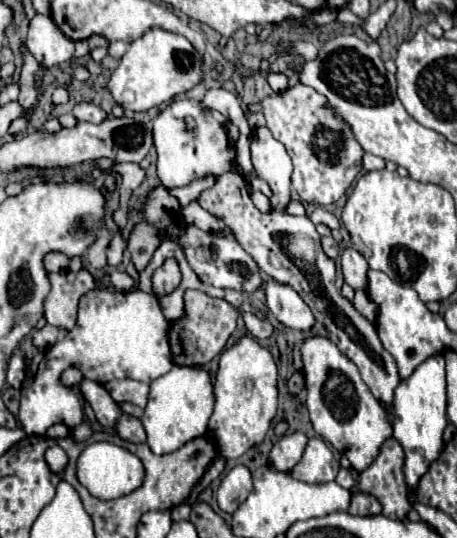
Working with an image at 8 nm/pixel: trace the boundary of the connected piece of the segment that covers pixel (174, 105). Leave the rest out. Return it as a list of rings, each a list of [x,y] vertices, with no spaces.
[[[182,98],[170,102],[170,106],[162,108],[153,121],[153,143],[158,152],[156,174],[166,188],[188,186],[192,180],[206,178],[210,174],[220,176],[234,168],[234,148],[230,148],[230,140],[226,128],[212,118],[212,114],[196,100]]]

